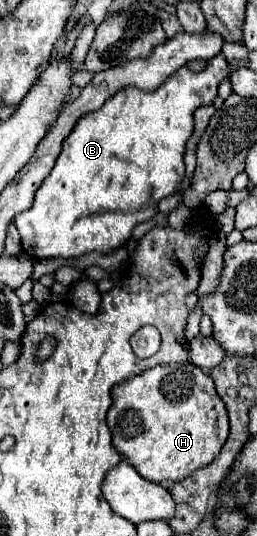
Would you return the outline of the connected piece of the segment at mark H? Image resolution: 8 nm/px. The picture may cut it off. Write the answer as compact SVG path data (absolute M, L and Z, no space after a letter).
M192 362L182 364L158 364L120 382L112 388L112 406L108 410L108 426L112 432L114 448L134 464L134 468L154 482L184 480L200 466L210 464L228 436L228 412L222 398L216 392L210 374L204 374Z

